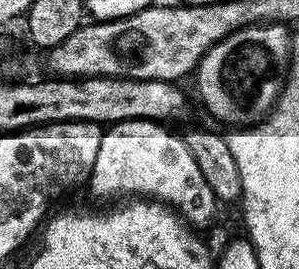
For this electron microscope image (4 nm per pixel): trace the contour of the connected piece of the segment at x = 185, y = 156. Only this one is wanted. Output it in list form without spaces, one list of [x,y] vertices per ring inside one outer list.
[[[117,121],[109,124],[102,135],[102,147],[98,147],[98,159],[90,178],[92,193],[96,197],[120,197],[116,199],[151,199],[178,210],[179,214],[194,229],[208,226],[216,217],[220,203],[203,178],[190,149],[183,138],[168,133],[163,124],[155,121]]]

